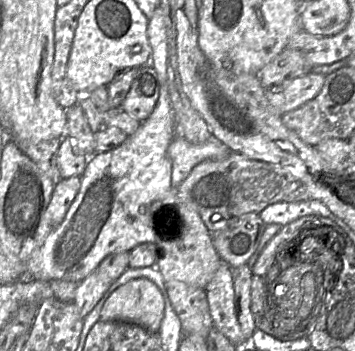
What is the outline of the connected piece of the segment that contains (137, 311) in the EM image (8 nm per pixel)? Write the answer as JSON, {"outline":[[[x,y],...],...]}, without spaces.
{"outline":[[[138,278],[119,287],[108,297],[100,321],[130,322],[159,333],[164,305],[160,289],[146,278]]]}

